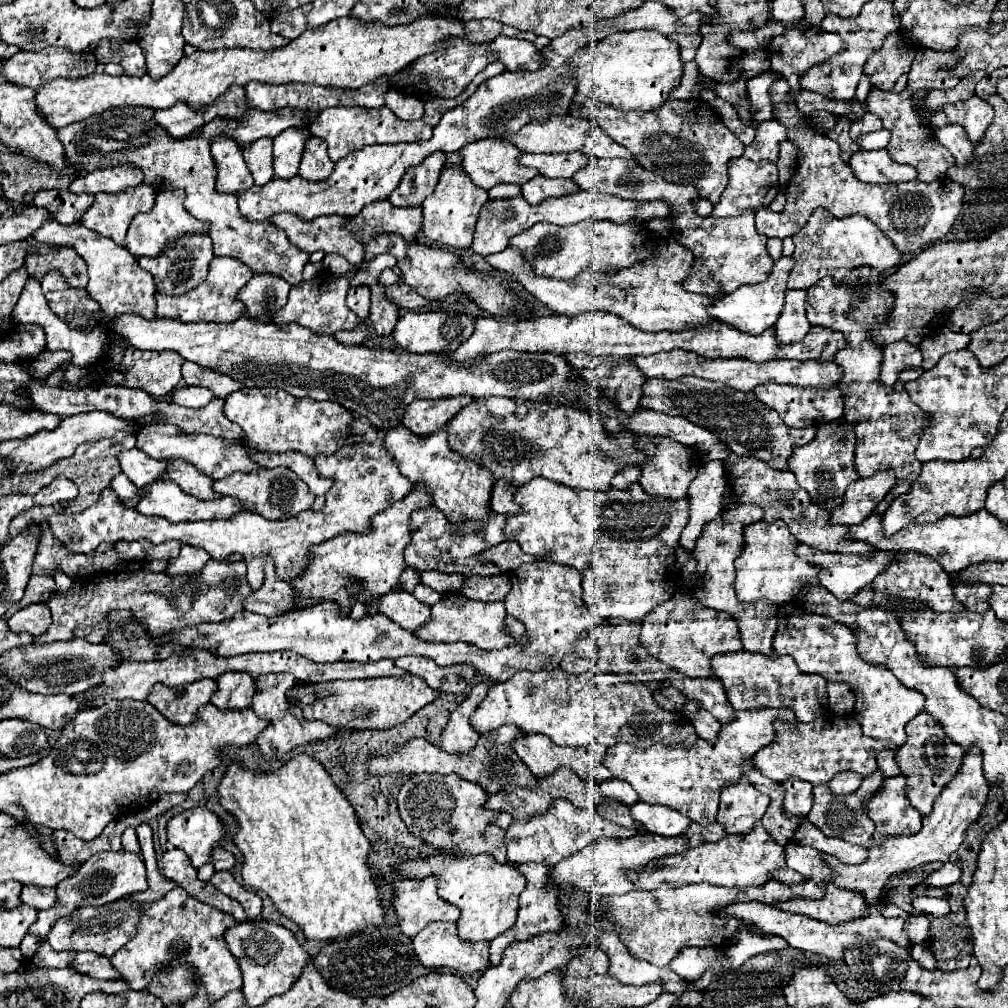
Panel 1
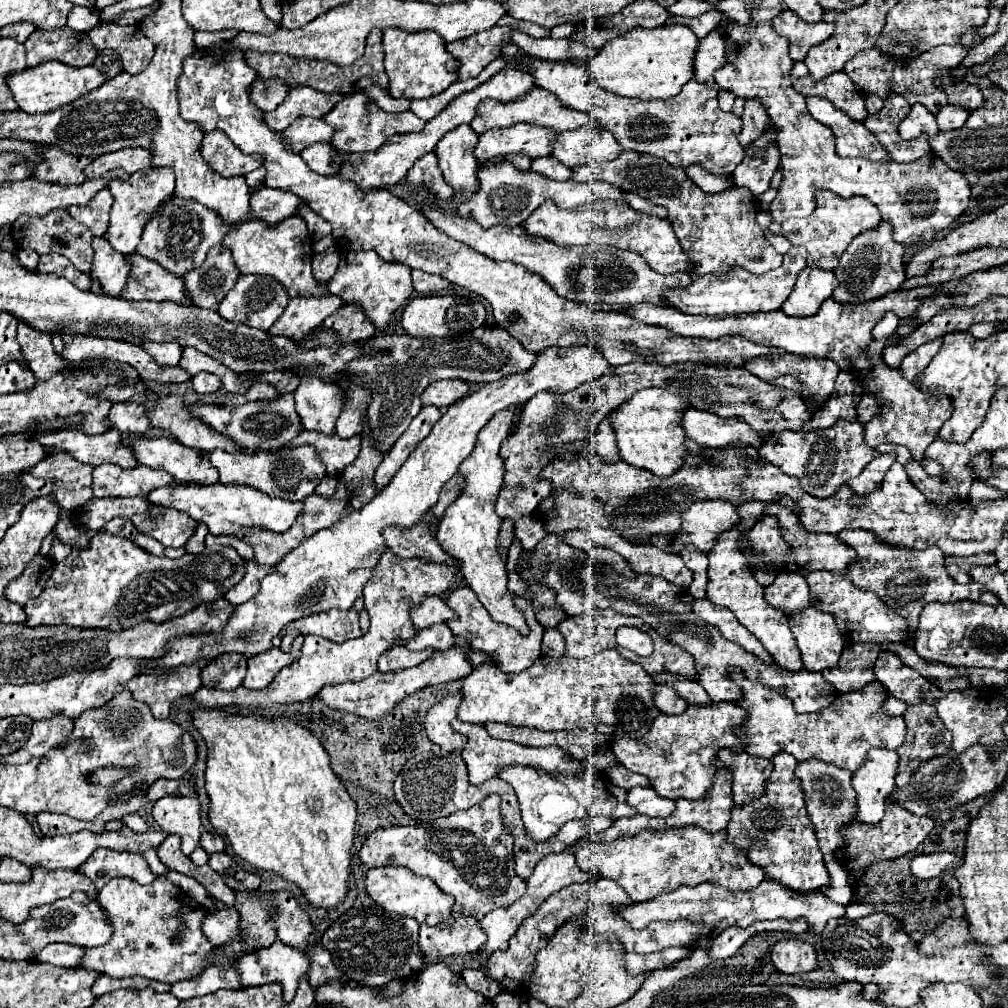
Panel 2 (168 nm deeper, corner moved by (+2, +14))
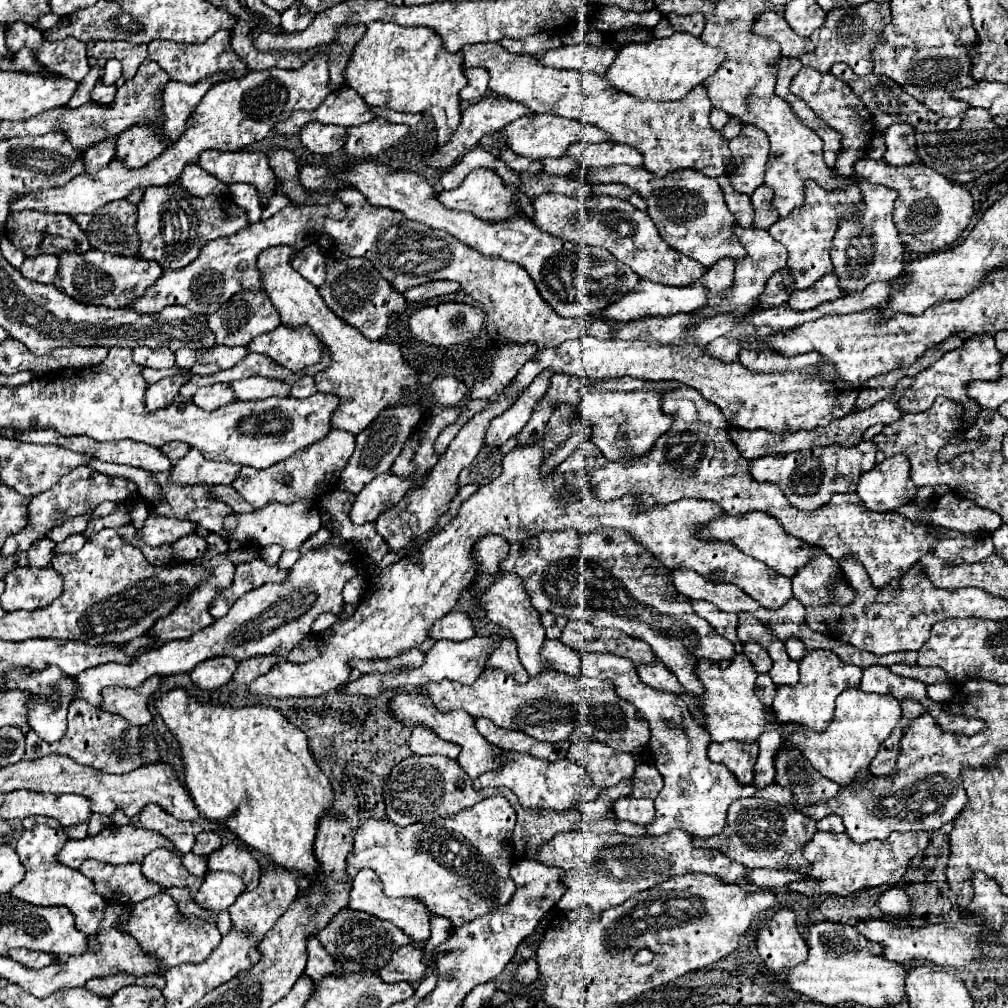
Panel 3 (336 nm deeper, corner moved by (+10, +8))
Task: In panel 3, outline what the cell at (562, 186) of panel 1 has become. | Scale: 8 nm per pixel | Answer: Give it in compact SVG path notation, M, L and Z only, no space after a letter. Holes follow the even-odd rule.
M560 156L560 158L548 158L548 160L542 160L542 170L546 174L552 174L552 176L570 176L570 172L574 170L576 162L568 156Z

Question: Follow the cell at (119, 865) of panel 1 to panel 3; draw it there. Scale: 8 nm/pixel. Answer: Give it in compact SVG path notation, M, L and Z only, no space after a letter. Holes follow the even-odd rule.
M86 860L78 870L94 882L96 892L100 892L106 902L136 904L162 892L158 884L144 880L140 864L112 866L96 860Z

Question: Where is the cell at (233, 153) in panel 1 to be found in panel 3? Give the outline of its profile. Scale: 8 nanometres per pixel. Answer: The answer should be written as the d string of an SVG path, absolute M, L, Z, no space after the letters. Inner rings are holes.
M204 150L198 158L198 164L224 184L248 182L254 184L262 196L262 206L266 206L268 196L274 194L276 180L268 164L268 158L262 152L220 152Z

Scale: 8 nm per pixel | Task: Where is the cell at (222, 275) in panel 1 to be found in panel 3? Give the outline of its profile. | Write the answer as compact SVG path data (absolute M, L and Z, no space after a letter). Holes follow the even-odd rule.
M90 248L86 254L64 252L60 254L60 284L58 290L66 292L82 304L102 304L108 308L132 306L144 292L160 278L162 268L156 262L148 262L136 256L114 256Z

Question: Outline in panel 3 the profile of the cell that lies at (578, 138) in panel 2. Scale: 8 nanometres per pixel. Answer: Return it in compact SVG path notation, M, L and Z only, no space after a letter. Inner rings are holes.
M576 142L566 148L566 156L576 160L578 166L586 168L610 168L616 164L642 166L642 156L634 148L616 142L600 142L600 144Z

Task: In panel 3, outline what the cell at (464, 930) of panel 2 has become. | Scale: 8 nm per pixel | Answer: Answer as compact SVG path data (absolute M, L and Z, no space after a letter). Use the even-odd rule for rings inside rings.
M406 944L404 948L398 948L392 954L392 960L384 970L380 970L380 978L384 982L418 982L426 976L428 966L422 962L424 948L418 948L414 944Z

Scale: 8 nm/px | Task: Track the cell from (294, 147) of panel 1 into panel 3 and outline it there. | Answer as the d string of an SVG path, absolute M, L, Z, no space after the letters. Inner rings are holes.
M310 122L300 130L302 146L318 154L334 154L344 146L346 130L342 126L324 126L320 122Z

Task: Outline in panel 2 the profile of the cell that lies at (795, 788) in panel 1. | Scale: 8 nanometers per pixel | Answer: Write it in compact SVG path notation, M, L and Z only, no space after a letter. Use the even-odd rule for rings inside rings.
M786 752L776 754L772 758L774 770L766 780L766 792L748 804L734 804L730 808L730 822L728 822L728 836L726 840L734 844L738 850L744 850L748 860L760 868L764 868L766 878L786 884L796 892L814 892L828 884L828 870L822 860L822 852L818 850L818 842L814 836L814 826L806 814L804 806L804 792L794 778L796 758ZM762 840L766 842L764 848L752 850L752 842Z

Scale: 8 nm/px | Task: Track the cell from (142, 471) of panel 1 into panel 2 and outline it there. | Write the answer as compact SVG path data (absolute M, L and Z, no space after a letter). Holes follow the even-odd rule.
M62 430L62 432L34 434L32 440L44 446L46 456L68 452L74 460L90 466L118 464L122 468L130 468L138 464L132 450L124 448L124 444L120 442L118 430L110 430L100 436L88 436L82 430Z

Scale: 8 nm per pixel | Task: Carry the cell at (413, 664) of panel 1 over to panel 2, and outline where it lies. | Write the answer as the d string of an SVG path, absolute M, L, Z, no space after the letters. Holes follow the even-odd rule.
M394 646L392 650L388 650L388 654L384 654L384 658L380 658L378 662L378 670L380 672L388 672L388 670L400 670L400 668L410 668L410 666L418 666L420 662L432 658L434 650L408 650L406 646Z

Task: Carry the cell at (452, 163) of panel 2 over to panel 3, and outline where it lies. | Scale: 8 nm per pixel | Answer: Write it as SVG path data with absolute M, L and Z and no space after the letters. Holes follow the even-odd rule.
M370 22L366 28L366 34L356 44L344 70L348 86L354 88L370 106L386 106L396 112L428 110L434 116L438 130L436 144L446 144L462 118L458 106L458 92L466 86L462 54L446 52L440 36L432 28L404 28L384 22Z

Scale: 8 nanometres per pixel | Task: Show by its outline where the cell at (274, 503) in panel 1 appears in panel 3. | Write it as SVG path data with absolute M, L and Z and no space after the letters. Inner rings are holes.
M332 430L320 444L312 444L312 448L304 448L292 454L288 460L274 464L266 470L254 470L250 466L242 466L240 476L232 482L234 490L250 502L254 508L262 508L268 502L292 504L298 500L316 500L320 494L328 494L338 486L340 472L344 470L348 458L354 452L354 434L344 430Z

